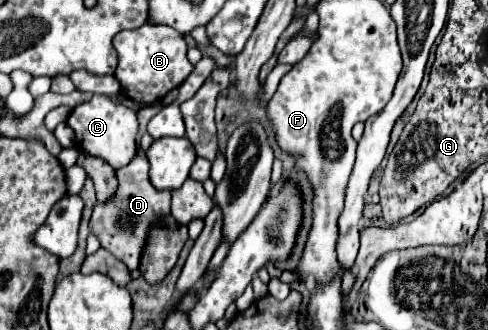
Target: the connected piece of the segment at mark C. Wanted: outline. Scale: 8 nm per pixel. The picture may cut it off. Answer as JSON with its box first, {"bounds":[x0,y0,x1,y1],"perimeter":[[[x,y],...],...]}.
{"bounds":[66,95,138,169],"perimeter":[[[94,95],[88,103],[78,105],[68,121],[66,121],[76,135],[76,147],[88,155],[104,159],[114,169],[120,169],[130,163],[130,159],[136,155],[136,133],[138,133],[138,121],[136,113],[126,107],[114,103],[108,95]]]}

